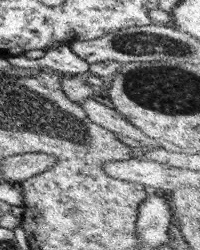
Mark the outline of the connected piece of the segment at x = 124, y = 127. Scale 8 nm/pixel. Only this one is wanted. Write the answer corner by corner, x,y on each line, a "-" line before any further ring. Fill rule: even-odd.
88,97
80,107
85,112
86,118
89,118
94,124
110,132
128,136
128,138
138,141
141,146
146,146
148,149
160,147
153,138
146,136
140,129
122,119
119,112
94,101
91,97

